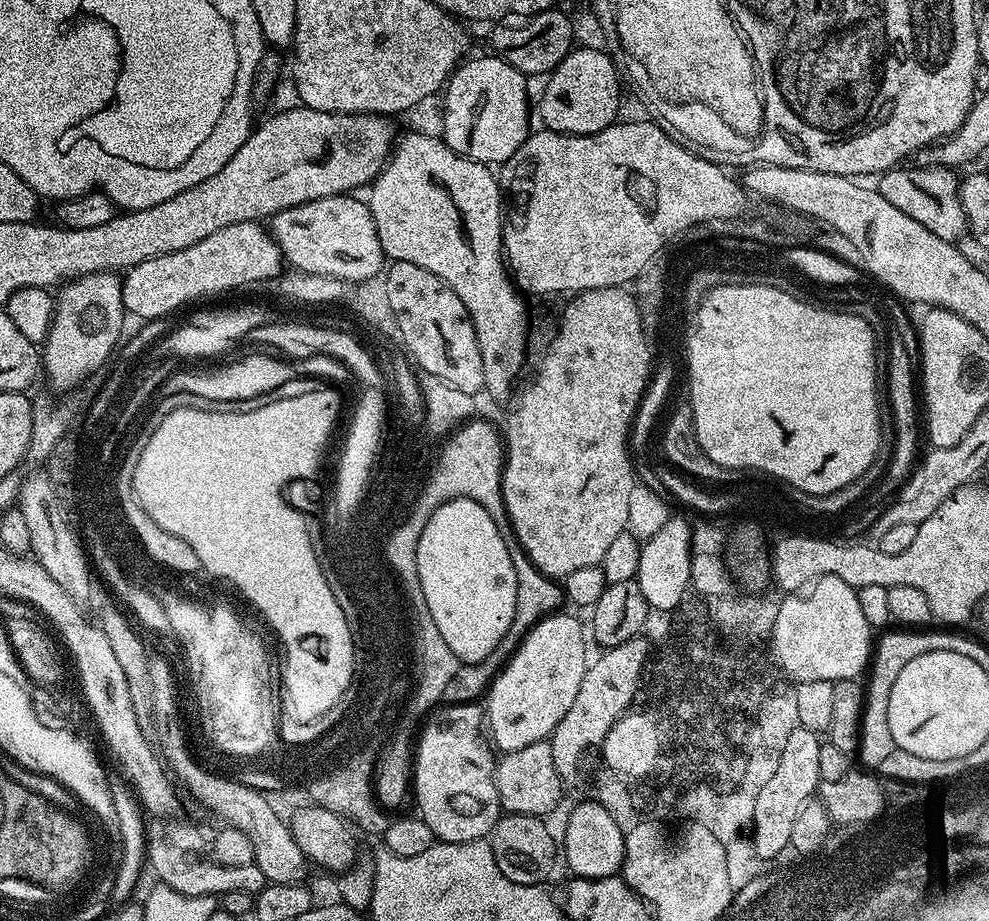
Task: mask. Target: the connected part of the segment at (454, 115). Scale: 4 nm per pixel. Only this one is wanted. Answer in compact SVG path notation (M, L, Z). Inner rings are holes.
M487 54L477 60L465 59L457 67L456 71L448 77L446 87L443 89L444 96L444 132L442 139L450 150L454 150L459 156L470 158L479 164L489 166L502 166L526 142L530 134L528 128L528 84L524 73L514 70L510 62L506 62L501 56Z

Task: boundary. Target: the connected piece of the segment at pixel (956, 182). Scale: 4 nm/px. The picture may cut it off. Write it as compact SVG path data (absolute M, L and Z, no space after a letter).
M897 166L895 168L891 168L890 171L883 173L879 177L880 183L878 183L879 192L882 194L882 197L886 198L887 202L890 202L891 205L896 206L898 210L902 210L902 213L906 214L909 218L914 218L919 225L924 226L931 233L936 234L938 238L946 239L949 241L959 241L959 236L962 237L968 231L968 223L966 222L966 214L962 210L962 202L960 201L960 180L958 179L957 173L950 168L942 168L939 166L923 166L924 168L908 168L909 166Z

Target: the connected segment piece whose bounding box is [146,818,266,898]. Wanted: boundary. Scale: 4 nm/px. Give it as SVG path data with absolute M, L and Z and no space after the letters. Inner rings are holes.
M160 818L147 825L146 860L159 883L191 896L219 898L225 892L234 890L255 894L263 890L266 883L262 870L258 870L255 862L246 866L222 866L206 858L206 836L204 840L203 834L194 825L179 824L176 818Z

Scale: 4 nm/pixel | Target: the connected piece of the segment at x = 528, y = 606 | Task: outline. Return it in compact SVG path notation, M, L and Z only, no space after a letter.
M539 568L533 572L528 570L528 578L516 578L518 590L516 591L516 609L514 610L514 622L510 622L510 630L502 638L502 642L484 660L483 664L464 664L462 672L452 678L452 682L446 688L446 706L461 702L472 702L483 697L487 693L491 683L496 679L501 668L512 658L513 652L520 647L520 643L527 636L528 631L545 620L547 616L561 611L560 603L565 603L564 589L553 577L544 575Z

